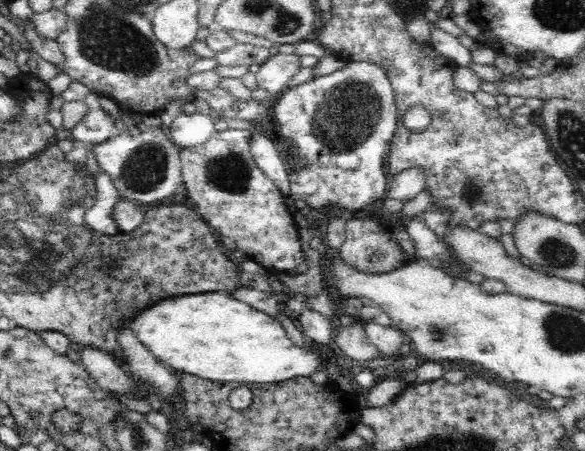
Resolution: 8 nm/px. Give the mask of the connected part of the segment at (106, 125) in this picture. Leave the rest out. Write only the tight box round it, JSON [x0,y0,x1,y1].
[70,109,114,144]

